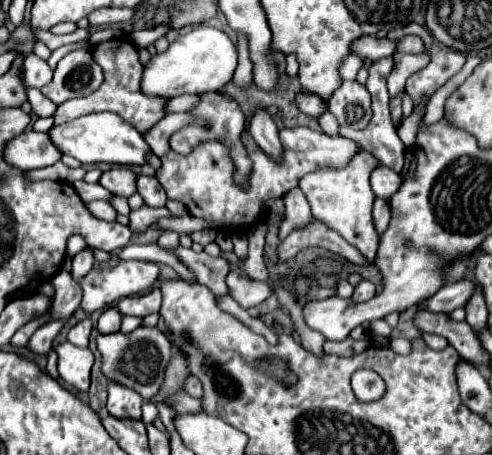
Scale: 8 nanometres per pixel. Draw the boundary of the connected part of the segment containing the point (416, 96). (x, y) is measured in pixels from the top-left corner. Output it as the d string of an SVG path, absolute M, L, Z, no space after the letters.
M442 46L432 54L432 60L426 68L408 78L406 92L412 96L414 104L418 104L424 94L430 98L450 76L454 76L464 66L464 62L466 56L458 54L456 50L446 50L446 46Z

